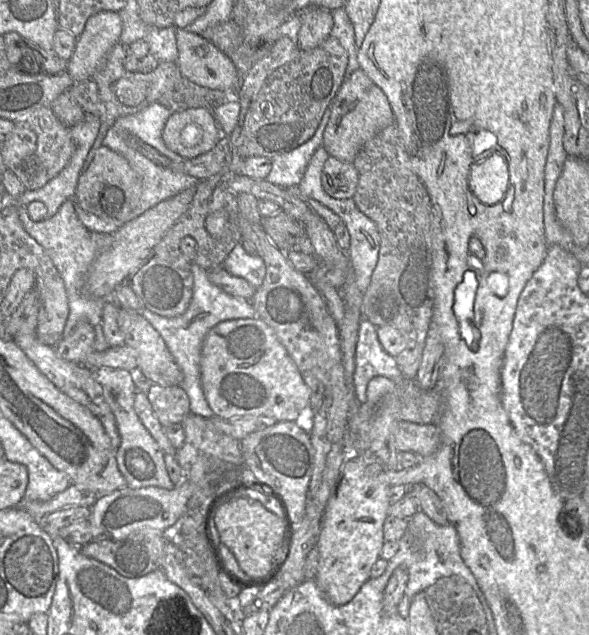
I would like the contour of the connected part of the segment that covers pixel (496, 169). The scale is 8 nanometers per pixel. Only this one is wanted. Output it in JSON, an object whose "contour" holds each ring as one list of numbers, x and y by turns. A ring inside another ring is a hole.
{"contour":[[491,153,472,163,469,171,469,186,481,202,485,204,500,202,508,184,508,164,501,154]]}

